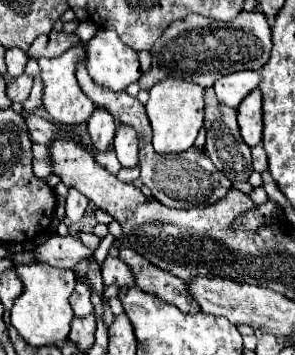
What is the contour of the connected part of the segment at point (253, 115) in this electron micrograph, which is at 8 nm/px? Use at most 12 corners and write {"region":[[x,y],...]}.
{"region":[[254,89],[238,107],[248,147],[262,141],[262,93]]}

